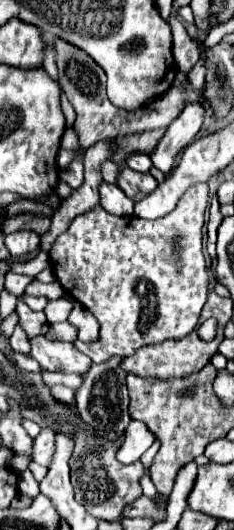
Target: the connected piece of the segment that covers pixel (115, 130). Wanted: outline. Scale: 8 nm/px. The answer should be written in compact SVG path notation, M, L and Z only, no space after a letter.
M55 39L55 53L57 53L57 67L59 67L59 85L65 91L69 103L73 105L77 119L73 123L73 129L79 137L81 147L91 147L99 139L109 139L109 137L119 137L119 135L131 135L135 131L145 131L145 129L165 129L179 113L181 105L185 101L193 103L203 103L205 101L205 85L200 94L196 94L189 81L183 87L171 87L165 93L163 99L155 99L147 109L141 111L125 111L117 109L105 93L105 71L77 45L65 43L63 39Z

